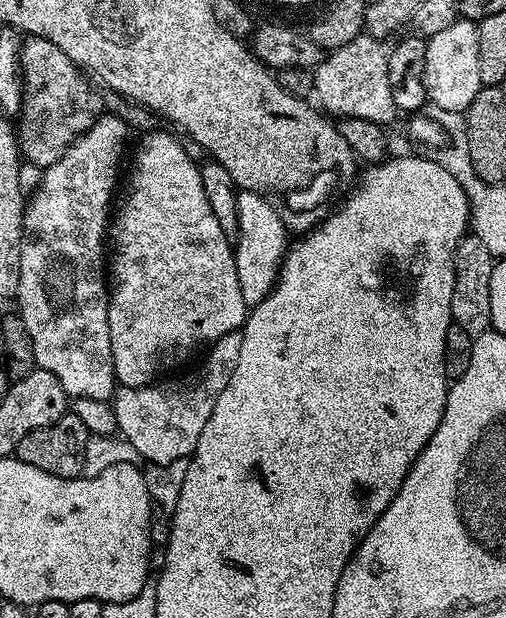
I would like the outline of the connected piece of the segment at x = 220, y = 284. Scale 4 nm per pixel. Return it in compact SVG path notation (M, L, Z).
M161 129L145 134L136 151L136 160L132 163L132 176L128 179L129 195L124 204L115 212L110 223L110 294L108 296L108 320L110 321L110 349L112 350L112 364L119 383L144 383L144 379L152 379L160 367L173 366L175 359L184 363L188 355L196 351L199 343L211 345L231 331L240 331L248 317L249 307L242 301L242 289L238 286L236 272L236 257L230 236L218 225L218 217L214 217L214 209L210 209L210 201L206 201L206 189L202 185L200 168L188 156L188 151L172 135L167 135Z

